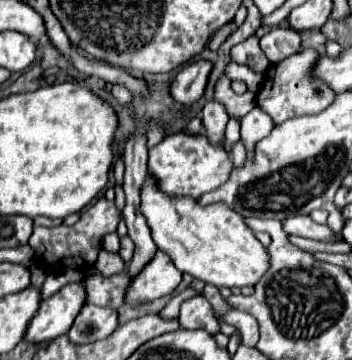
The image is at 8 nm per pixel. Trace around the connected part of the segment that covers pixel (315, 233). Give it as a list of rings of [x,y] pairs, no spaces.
[[[294,216],[282,222],[282,228],[288,234],[302,236],[302,238],[312,238],[312,240],[322,240],[322,242],[334,242],[336,232],[328,230],[328,224],[318,224],[310,216]]]

